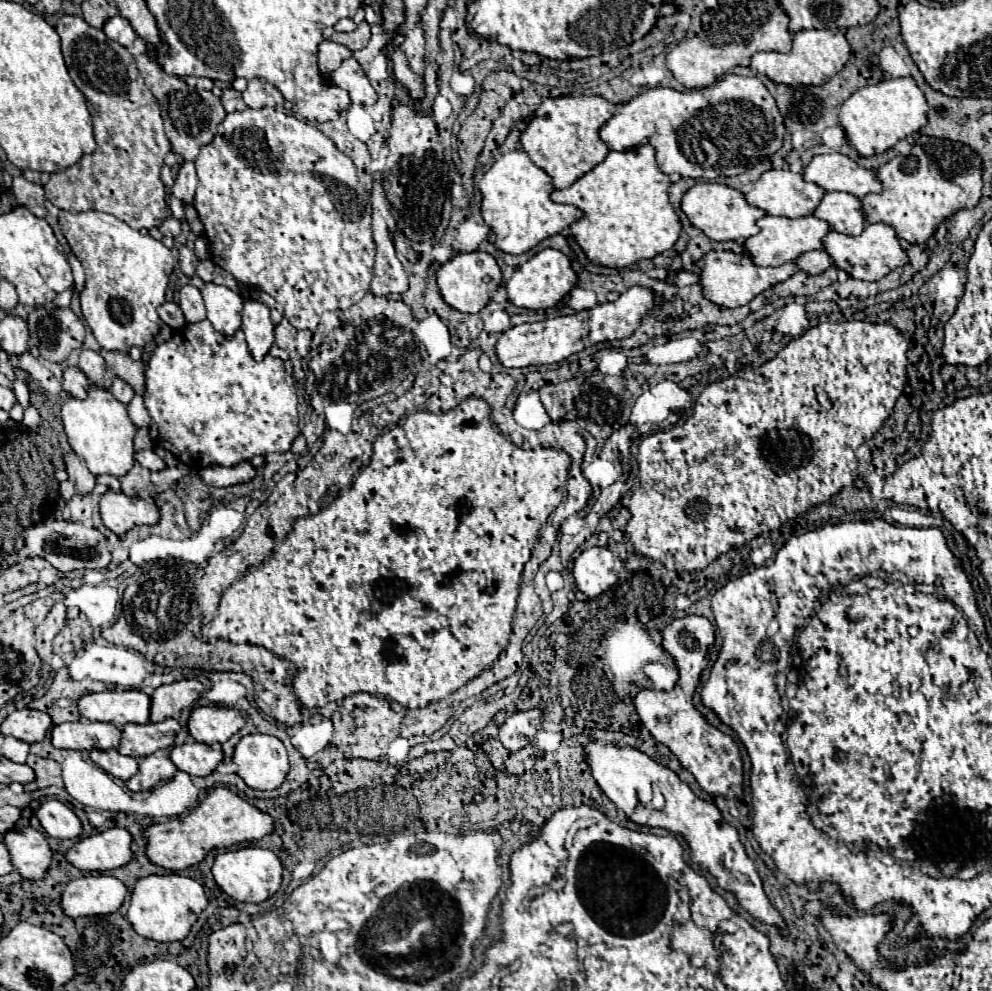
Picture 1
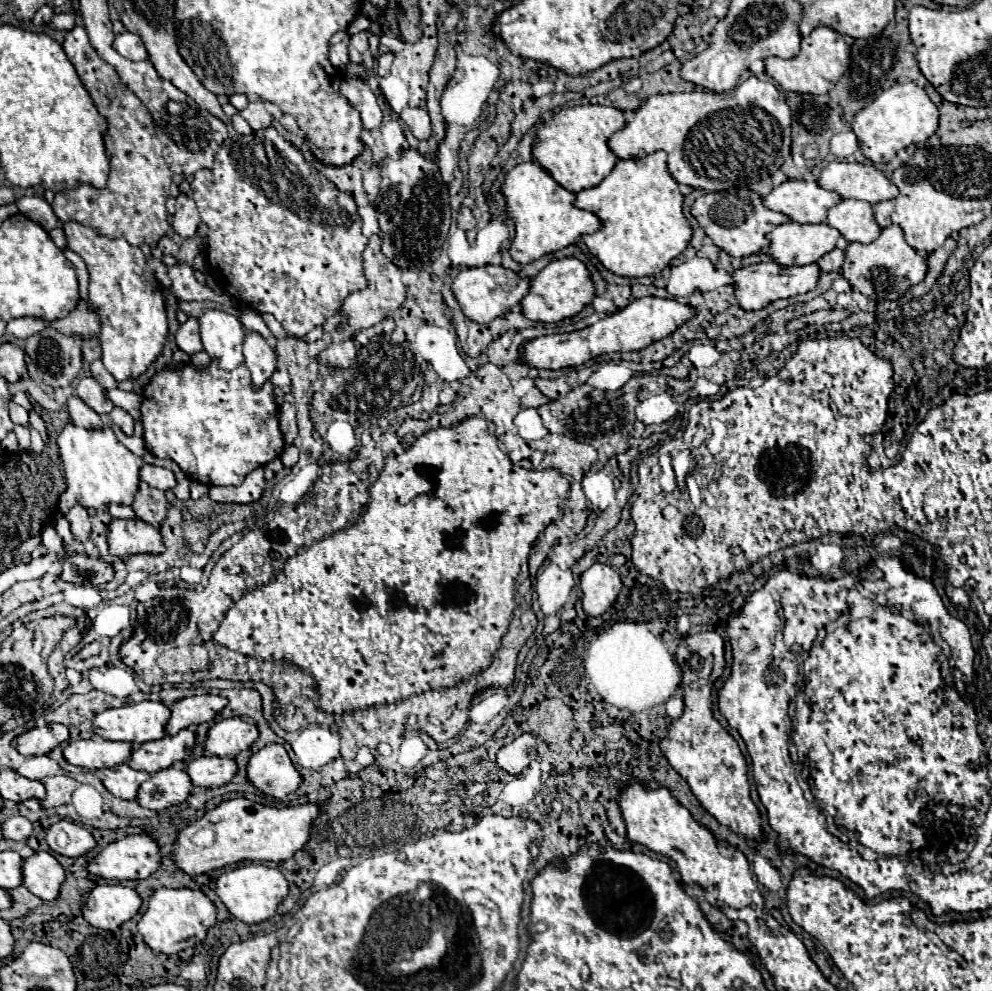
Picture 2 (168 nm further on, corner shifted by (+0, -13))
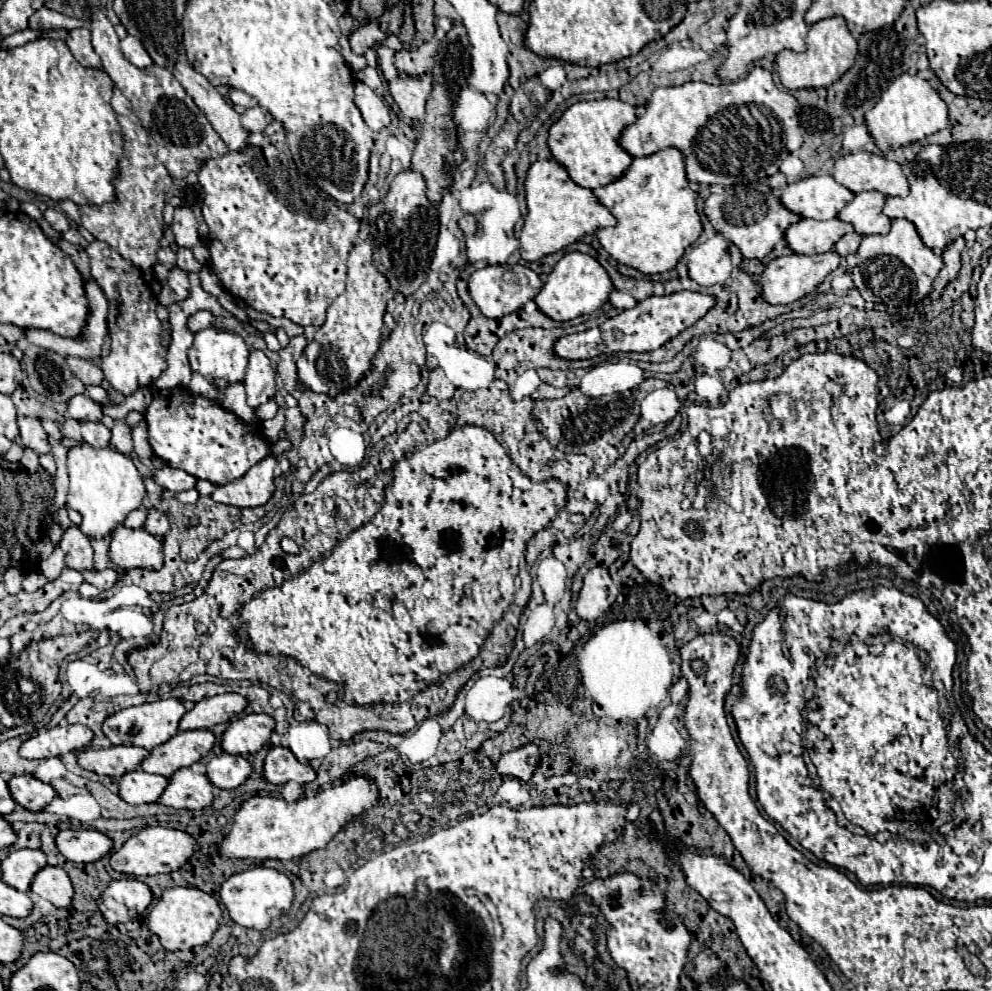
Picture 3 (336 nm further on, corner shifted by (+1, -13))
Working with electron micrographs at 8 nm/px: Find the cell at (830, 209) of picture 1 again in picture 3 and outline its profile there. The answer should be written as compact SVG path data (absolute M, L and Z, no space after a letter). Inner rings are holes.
M863 191L855 195L851 203L847 203L839 211L839 219L845 223L851 223L855 227L855 233L859 235L887 235L891 229L891 219L883 215L883 203L885 195L879 195L879 191Z

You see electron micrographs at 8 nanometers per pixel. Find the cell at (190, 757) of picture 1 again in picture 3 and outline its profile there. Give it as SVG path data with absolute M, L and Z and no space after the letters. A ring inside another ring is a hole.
M217 755L213 757L207 765L207 777L209 781L217 787L217 789L235 789L241 783L245 783L245 779L251 773L251 763L247 757L239 757L239 755Z

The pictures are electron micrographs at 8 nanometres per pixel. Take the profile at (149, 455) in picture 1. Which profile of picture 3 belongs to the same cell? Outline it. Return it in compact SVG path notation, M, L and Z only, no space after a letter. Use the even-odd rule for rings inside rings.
M163 467L163 469L157 469L153 471L153 481L165 489L165 491L173 491L173 493L181 493L181 491L187 491L187 489L193 489L197 479L187 475L185 471L181 469L173 469L173 467Z

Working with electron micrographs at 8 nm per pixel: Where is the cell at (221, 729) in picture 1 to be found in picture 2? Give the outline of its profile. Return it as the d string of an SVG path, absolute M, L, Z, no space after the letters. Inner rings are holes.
M240 717L222 719L210 731L206 739L206 751L216 757L236 757L240 751L250 749L258 739L256 723L248 723Z

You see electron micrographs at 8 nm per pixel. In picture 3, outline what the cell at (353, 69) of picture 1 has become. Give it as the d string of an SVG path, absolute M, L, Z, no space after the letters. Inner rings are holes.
M363 83L355 85L355 105L361 111L363 121L367 123L367 127L371 131L379 131L391 123L389 109L387 109L385 101Z

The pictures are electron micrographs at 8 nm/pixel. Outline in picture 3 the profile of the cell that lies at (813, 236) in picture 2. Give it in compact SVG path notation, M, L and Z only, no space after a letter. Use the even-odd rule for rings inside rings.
M801 219L785 231L785 241L793 253L817 255L817 253L831 251L833 245L845 233L851 231L853 227L849 223L843 223L841 219L829 219L829 221Z

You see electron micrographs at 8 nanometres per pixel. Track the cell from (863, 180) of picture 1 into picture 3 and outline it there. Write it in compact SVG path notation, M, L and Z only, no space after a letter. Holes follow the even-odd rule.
M853 153L835 161L831 177L851 193L879 191L883 195L907 197L909 187L897 163L871 153Z

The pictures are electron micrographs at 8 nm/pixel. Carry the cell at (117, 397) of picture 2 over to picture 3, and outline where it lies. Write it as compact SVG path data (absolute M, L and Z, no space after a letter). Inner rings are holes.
M87 387L87 395L89 395L91 399L95 399L97 403L101 403L101 405L115 405L115 403L111 401L109 393L107 393L103 387Z

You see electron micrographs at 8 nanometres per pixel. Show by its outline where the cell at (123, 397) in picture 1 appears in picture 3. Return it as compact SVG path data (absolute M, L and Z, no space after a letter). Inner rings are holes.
M115 419L115 425L111 429L113 437L111 437L111 447L115 447L117 451L129 455L133 451L133 439L131 439L131 427L125 423L125 419Z

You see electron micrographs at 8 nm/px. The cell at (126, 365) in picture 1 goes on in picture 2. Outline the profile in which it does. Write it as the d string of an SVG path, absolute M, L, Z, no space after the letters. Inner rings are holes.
M100 359L90 363L90 375L92 375L104 389L112 389L112 387L116 387L116 379L106 371L106 367L104 367L104 363L102 363Z

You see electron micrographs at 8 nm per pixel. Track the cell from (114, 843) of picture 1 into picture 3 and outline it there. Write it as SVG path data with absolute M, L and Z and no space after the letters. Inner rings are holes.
M147 827L137 835L129 837L119 851L111 853L109 863L117 873L125 873L131 877L145 877L145 875L177 871L193 855L193 851L195 851L195 839L191 835L167 827Z

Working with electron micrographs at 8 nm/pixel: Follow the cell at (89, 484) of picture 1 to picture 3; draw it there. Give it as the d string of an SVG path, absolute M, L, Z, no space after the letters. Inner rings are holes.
M77 527L65 529L59 547L65 551L65 565L83 571L83 569L93 569L93 547L89 537Z

